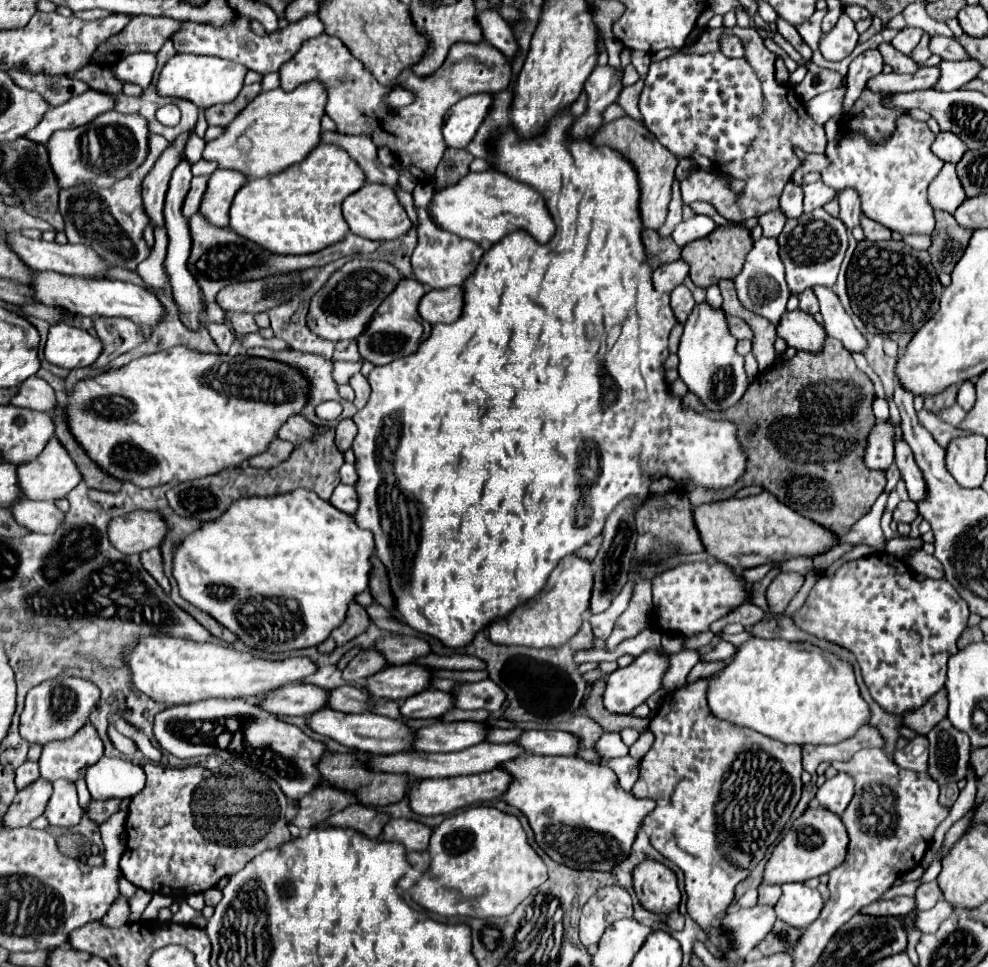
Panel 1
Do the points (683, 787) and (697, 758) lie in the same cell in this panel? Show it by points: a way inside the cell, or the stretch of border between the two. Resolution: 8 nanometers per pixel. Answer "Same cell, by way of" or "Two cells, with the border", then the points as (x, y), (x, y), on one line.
Same cell, by way of (687, 789), (702, 782)

